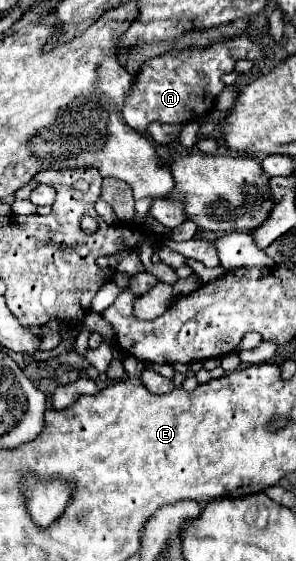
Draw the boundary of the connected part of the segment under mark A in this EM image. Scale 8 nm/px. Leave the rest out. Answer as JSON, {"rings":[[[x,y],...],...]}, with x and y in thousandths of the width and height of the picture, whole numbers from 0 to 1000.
{"rings":[[[814,61],[787,71],[747,71],[706,86],[659,86],[659,89],[611,89],[611,93],[564,93],[557,100],[530,100],[497,107],[476,118],[476,128],[456,139],[443,168],[429,171],[416,210],[456,232],[497,232],[510,217],[551,221],[598,221],[598,217],[645,217],[672,207],[713,200],[726,193],[726,171],[753,160],[747,135],[760,128],[787,128],[801,107],[882,107],[882,86],[834,64]]]}

